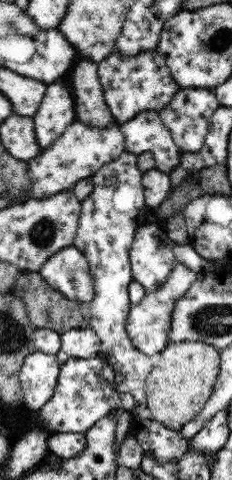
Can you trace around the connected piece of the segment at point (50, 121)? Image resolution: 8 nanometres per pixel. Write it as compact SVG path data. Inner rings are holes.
M64 81L47 84L38 111L32 118L34 118L36 142L43 151L77 120L72 88Z

